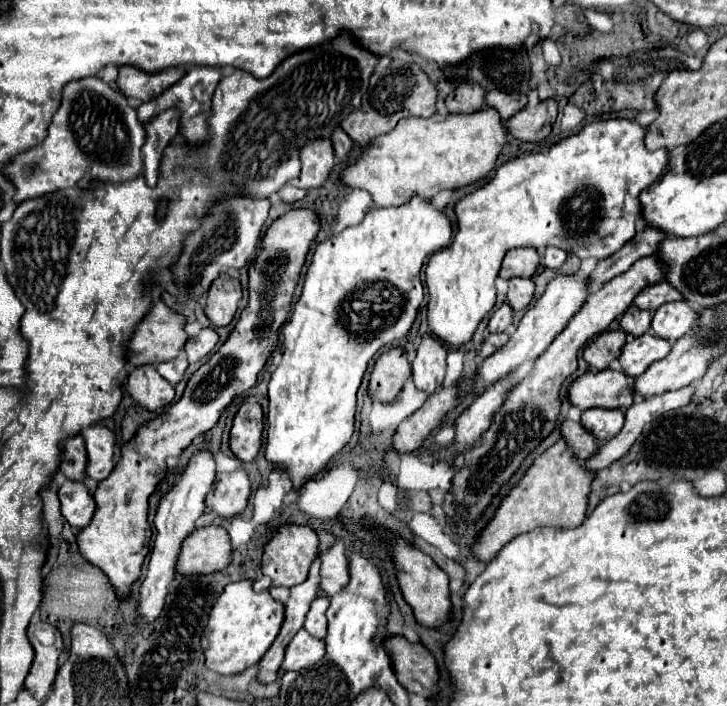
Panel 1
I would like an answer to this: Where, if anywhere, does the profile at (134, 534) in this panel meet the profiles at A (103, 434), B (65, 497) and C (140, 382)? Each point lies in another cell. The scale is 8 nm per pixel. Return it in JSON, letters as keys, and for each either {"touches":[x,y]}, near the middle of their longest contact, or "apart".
{"A":{"touches":[108,476]},"B":{"touches":[92,516]},"C":{"touches":[163,408]}}

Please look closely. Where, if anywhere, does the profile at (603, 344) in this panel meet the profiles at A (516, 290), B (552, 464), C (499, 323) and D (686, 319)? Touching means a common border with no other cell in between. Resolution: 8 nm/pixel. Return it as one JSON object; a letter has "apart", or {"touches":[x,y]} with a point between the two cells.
{"A":"apart","B":"apart","C":"apart","D":"apart"}

